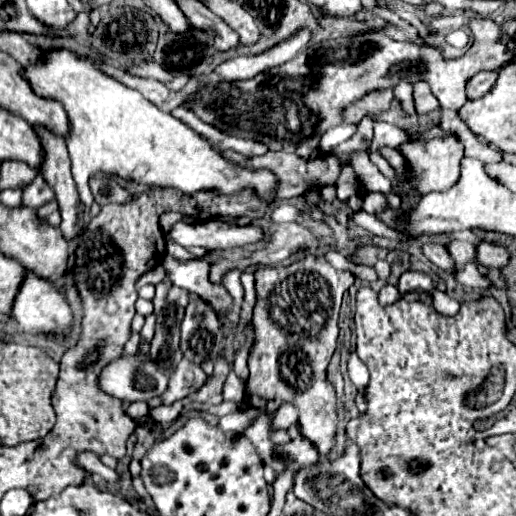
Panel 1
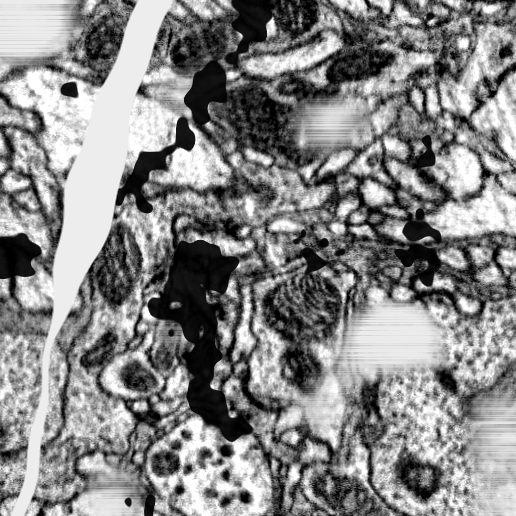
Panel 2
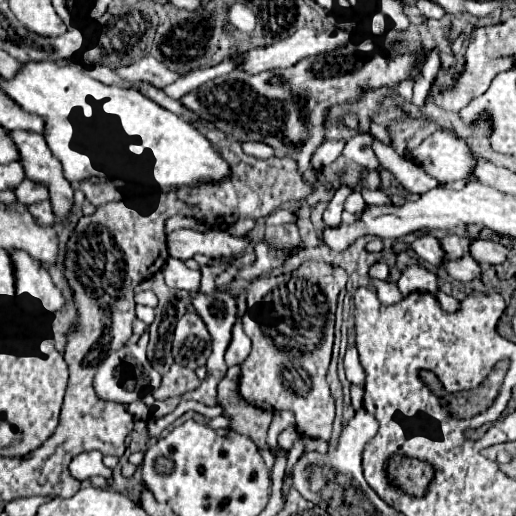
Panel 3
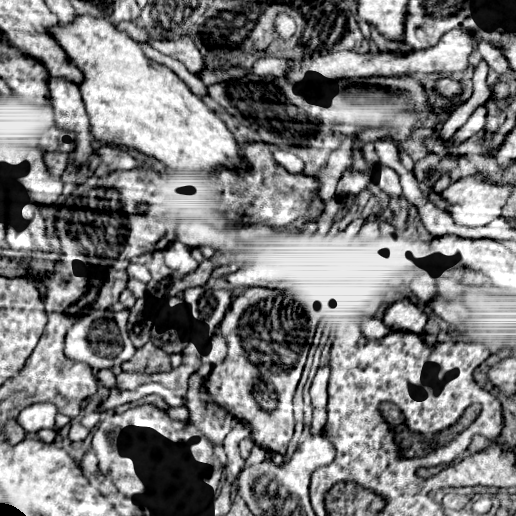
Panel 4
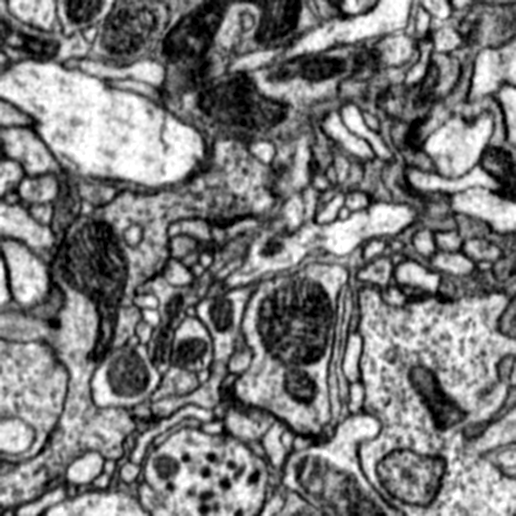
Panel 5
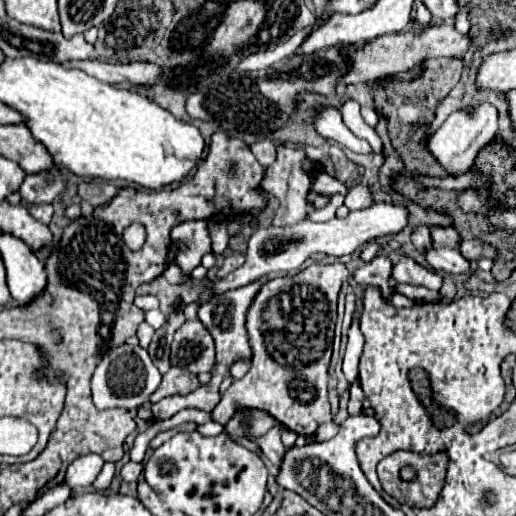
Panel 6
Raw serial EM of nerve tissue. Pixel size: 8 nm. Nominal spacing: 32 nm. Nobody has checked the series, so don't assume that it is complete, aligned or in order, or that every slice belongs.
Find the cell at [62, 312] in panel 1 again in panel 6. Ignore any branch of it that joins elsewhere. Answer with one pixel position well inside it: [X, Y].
[26, 274]

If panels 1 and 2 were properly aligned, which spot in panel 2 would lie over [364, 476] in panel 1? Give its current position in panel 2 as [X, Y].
[373, 485]

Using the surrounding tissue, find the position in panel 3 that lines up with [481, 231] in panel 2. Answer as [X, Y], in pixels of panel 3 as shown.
[460, 223]

